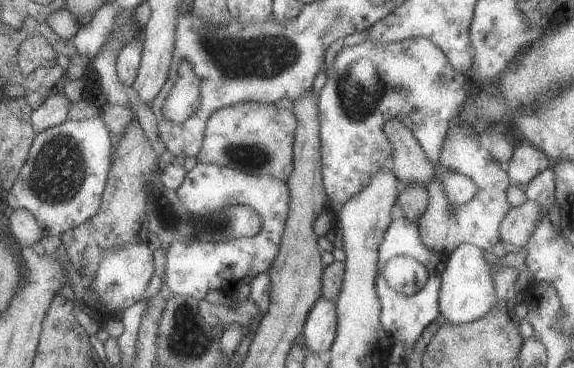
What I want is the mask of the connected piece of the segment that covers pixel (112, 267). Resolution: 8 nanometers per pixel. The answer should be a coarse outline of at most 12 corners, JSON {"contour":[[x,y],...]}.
{"contour":[[148,241],[103,252],[90,280],[119,318],[155,275]]}

